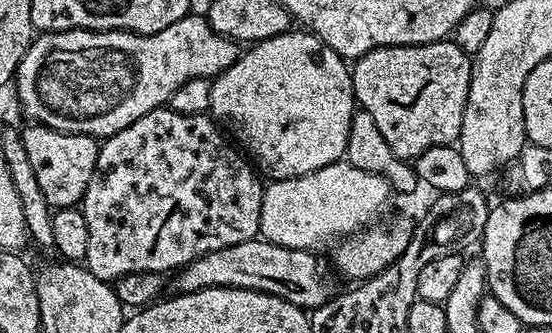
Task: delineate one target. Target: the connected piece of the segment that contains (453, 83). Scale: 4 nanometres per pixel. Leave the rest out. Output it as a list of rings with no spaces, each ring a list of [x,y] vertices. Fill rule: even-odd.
[[[451,39],[424,45],[381,47],[354,62],[355,69],[350,70],[351,92],[358,108],[373,115],[378,130],[397,156],[414,159],[421,155],[421,151],[429,151],[429,147],[455,145],[458,142],[469,95],[472,64],[469,54],[461,51],[461,47],[457,47]]]

